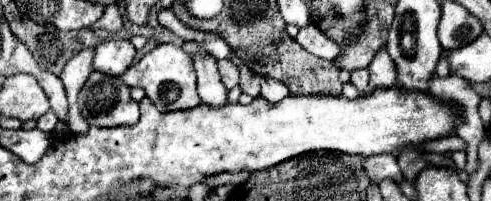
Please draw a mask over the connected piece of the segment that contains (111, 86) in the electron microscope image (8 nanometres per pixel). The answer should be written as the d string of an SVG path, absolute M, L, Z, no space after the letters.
M93 72L87 84L83 86L79 94L79 108L81 108L83 118L91 126L103 126L103 128L133 126L139 120L139 104L129 96L129 86L121 84L121 78L117 76L105 76L99 72Z

